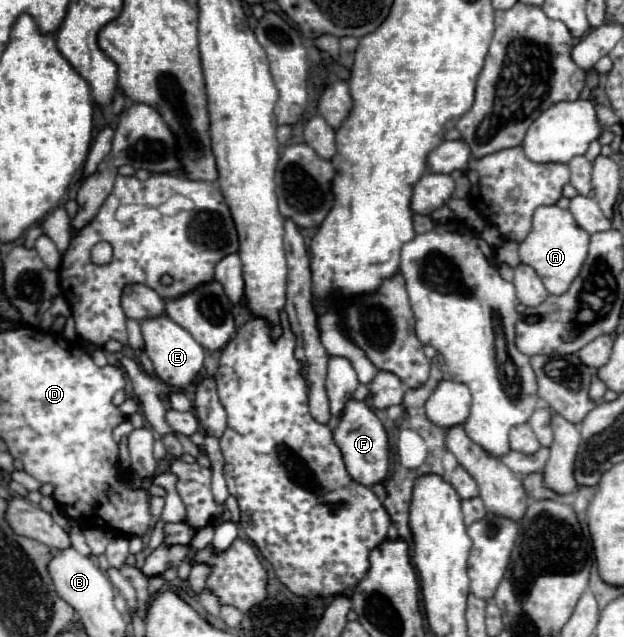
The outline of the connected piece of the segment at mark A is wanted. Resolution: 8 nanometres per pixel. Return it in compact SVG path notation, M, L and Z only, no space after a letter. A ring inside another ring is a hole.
M558 205L538 207L534 213L534 227L528 233L528 237L520 243L518 253L520 253L520 261L524 265L530 265L538 273L538 277L542 279L550 295L562 295L566 293L566 289L580 273L586 261L588 241L590 241L590 235L576 225L570 211L560 209Z

